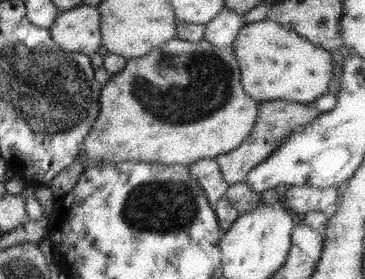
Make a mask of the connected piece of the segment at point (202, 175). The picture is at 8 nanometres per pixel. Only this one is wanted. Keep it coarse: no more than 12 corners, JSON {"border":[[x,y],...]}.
{"border":[[214,159],[187,165],[214,210],[229,184]]}

